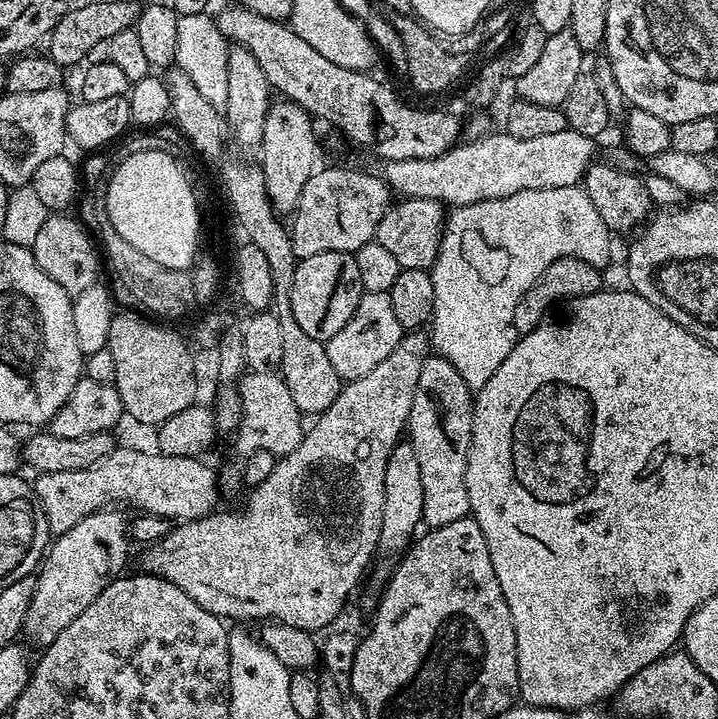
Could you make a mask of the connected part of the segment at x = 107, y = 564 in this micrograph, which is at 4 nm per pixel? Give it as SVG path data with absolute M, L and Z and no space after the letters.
M105 510L90 514L82 518L82 522L70 526L66 534L51 541L38 568L34 598L30 598L30 610L26 610L23 639L28 639L32 644L40 644L39 646L54 642L54 638L58 638L58 634L62 634L62 630L66 630L66 626L70 626L70 622L74 622L74 618L78 618L78 614L82 614L82 610L86 610L86 606L90 606L90 602L94 602L94 598L102 594L104 587L125 571L123 568L128 560L128 544L130 545L129 521L126 518L124 520L120 512L123 511Z

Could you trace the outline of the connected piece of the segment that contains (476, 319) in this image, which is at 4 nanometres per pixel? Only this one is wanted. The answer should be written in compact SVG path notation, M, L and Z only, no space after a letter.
M583 187L554 190L522 190L506 198L483 200L453 207L447 213L440 253L431 266L434 282L434 310L430 321L430 344L439 355L448 359L462 374L469 388L479 390L494 378L494 370L506 362L514 350L518 333L514 326L514 309L518 302L538 282L538 278L558 258L573 256L590 262L601 270L607 269L612 256L608 241L610 229L602 222L602 214L594 210L594 202Z

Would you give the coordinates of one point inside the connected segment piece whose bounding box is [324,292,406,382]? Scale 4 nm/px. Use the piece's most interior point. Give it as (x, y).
(373, 331)

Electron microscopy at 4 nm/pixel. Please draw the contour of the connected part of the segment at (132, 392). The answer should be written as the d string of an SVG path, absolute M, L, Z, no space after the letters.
M120 311L113 315L108 349L114 354L115 385L125 413L140 424L159 426L197 403L196 364L183 338L175 336L171 327L140 316Z

